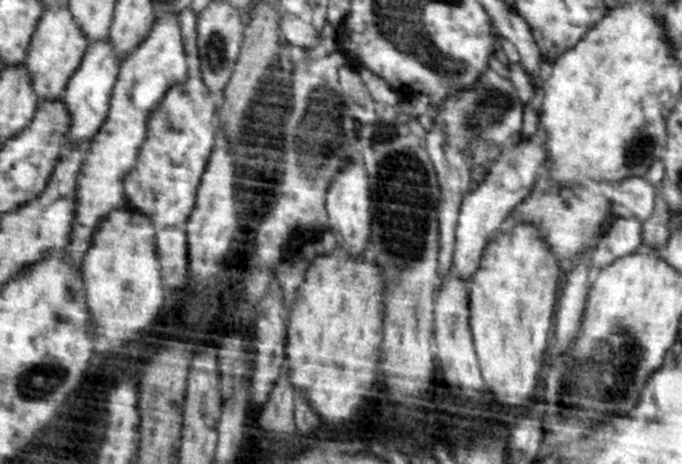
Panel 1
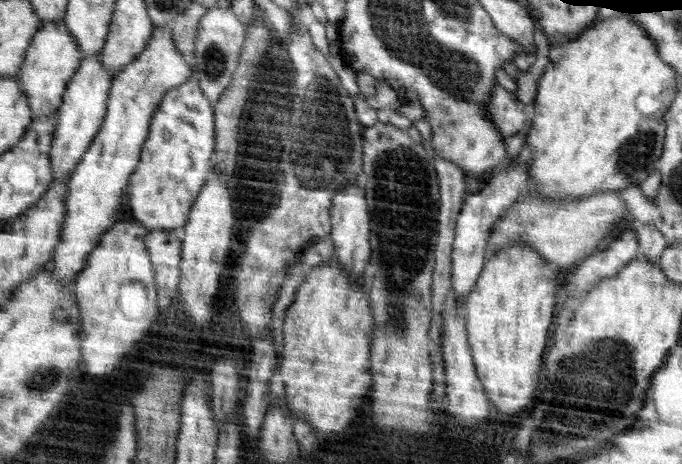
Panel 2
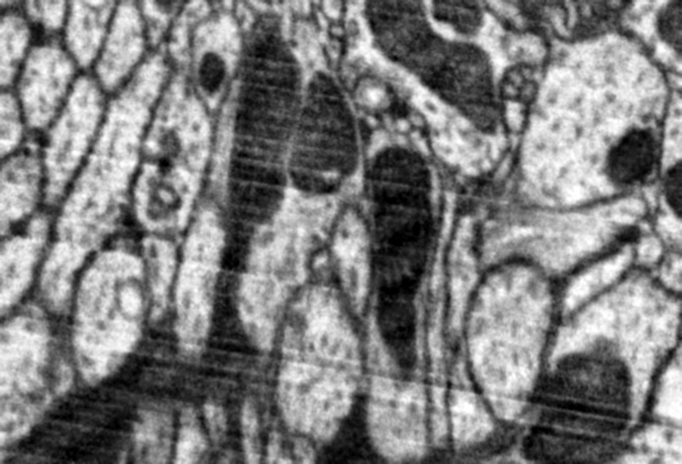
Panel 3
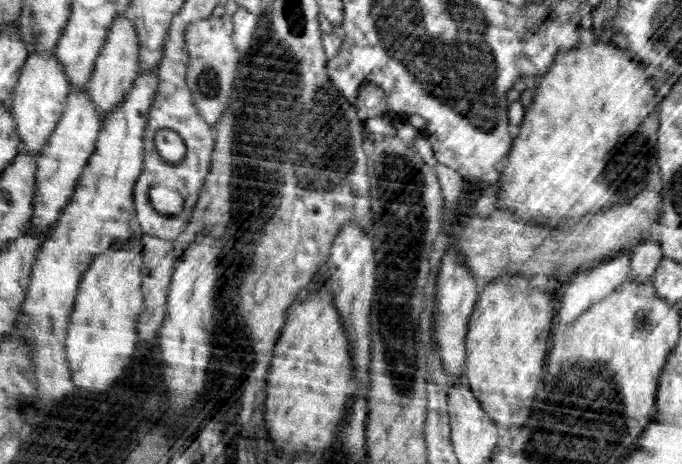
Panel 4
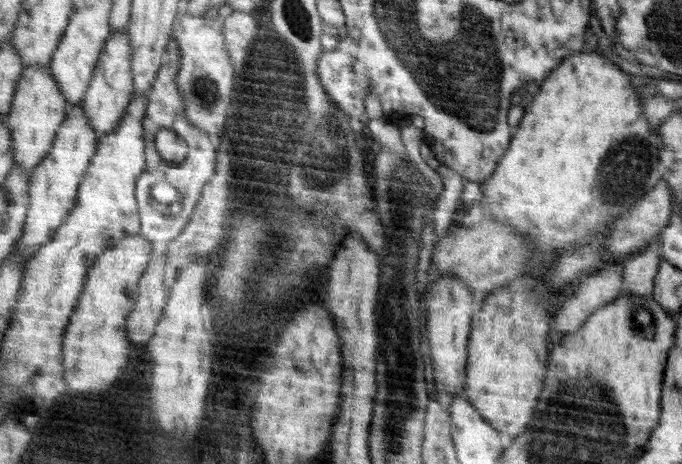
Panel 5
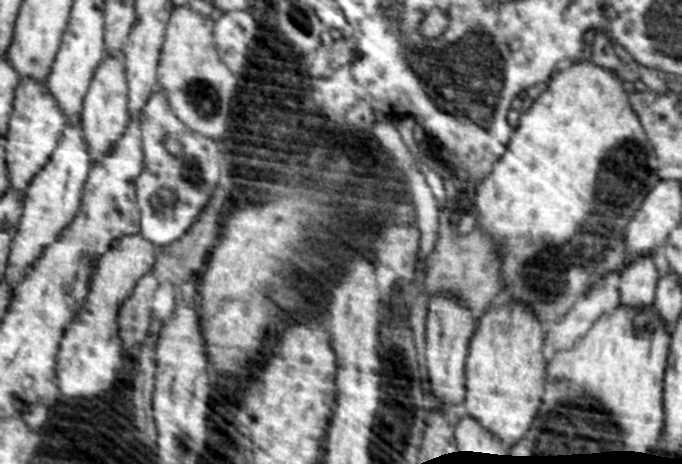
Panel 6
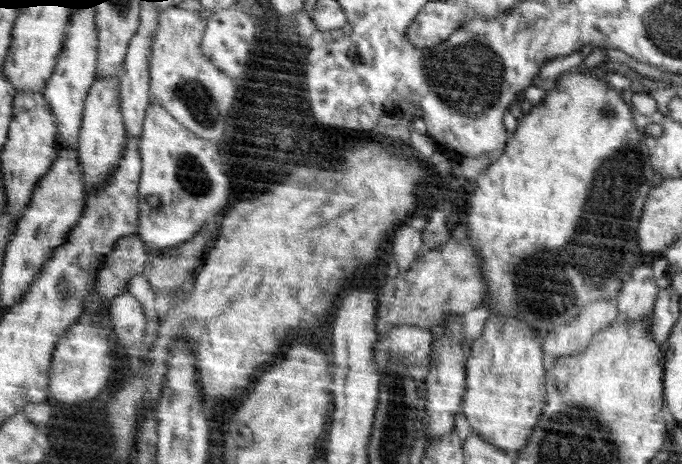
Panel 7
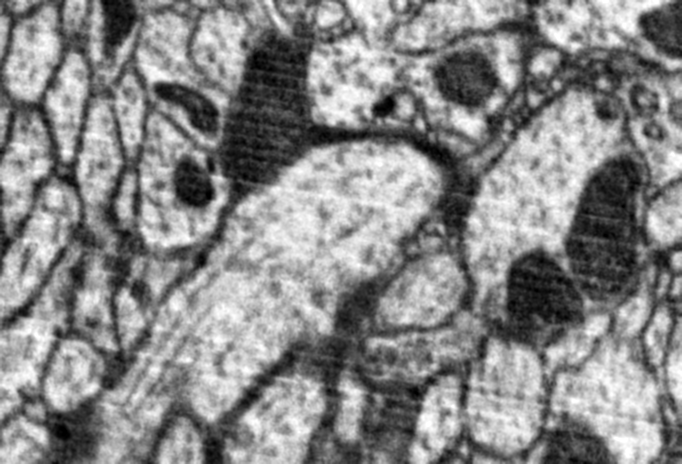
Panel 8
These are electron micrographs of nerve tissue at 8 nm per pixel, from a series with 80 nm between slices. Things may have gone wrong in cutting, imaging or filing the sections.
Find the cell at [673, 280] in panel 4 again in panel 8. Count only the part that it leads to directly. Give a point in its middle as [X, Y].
[655, 338]

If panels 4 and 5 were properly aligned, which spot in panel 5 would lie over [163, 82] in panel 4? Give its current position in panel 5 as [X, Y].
[163, 82]

